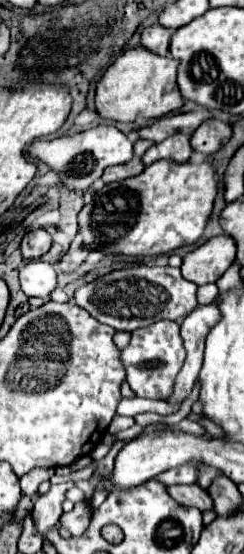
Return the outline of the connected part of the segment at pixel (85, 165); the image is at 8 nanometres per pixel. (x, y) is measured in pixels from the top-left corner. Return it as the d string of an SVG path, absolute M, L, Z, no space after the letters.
M98 125L94 129L76 133L72 137L58 137L52 141L34 141L28 147L28 155L46 163L52 171L60 173L62 185L70 191L86 191L94 181L102 177L102 171L110 165L122 165L132 159L132 141L114 125Z

